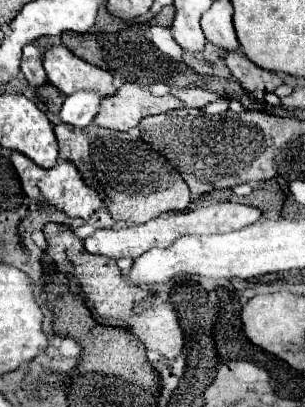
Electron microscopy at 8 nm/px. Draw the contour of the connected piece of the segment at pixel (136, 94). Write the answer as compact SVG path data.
M124 83L114 95L102 99L100 113L94 123L114 131L128 131L148 115L166 113L180 107L184 107L184 103L178 97L154 97L136 83Z

